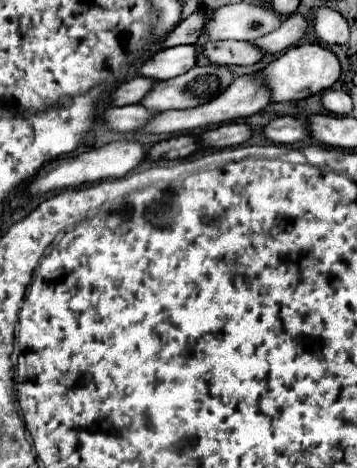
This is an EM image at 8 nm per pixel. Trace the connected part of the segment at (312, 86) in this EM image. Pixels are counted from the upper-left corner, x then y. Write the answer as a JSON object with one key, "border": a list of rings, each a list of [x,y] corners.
{"border":[[[317,43],[293,47],[263,69],[263,79],[271,89],[271,101],[305,99],[309,95],[329,89],[339,79],[339,75],[341,75],[341,65],[339,65],[337,55]]]}

